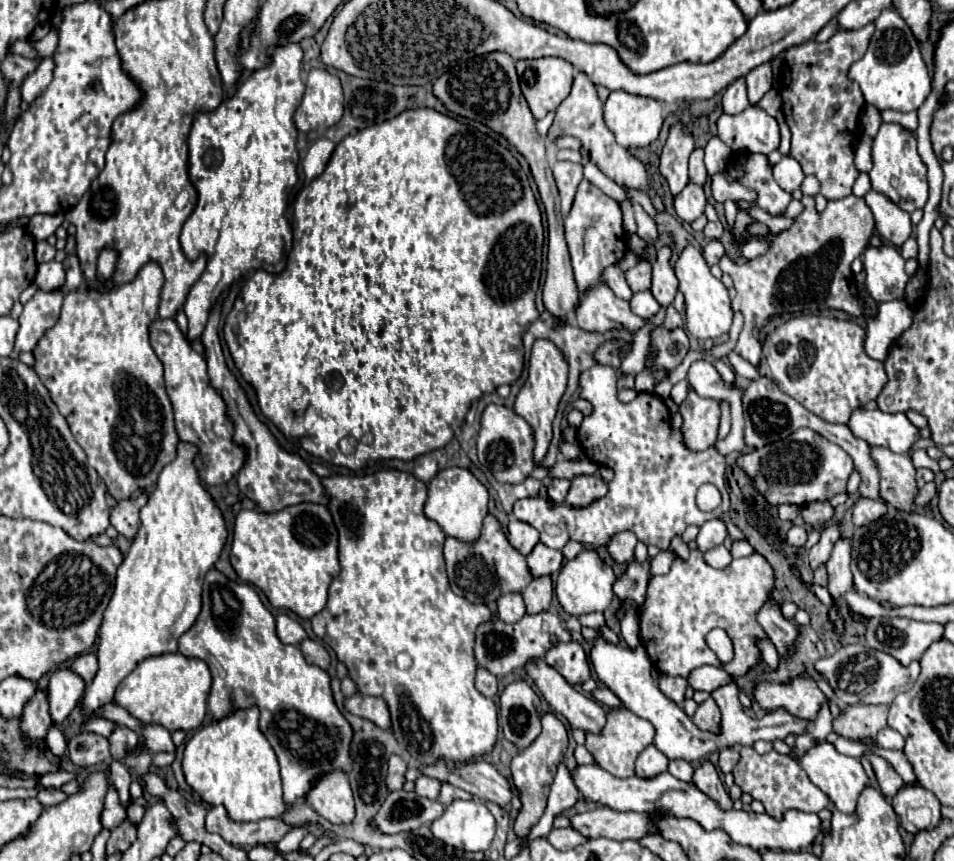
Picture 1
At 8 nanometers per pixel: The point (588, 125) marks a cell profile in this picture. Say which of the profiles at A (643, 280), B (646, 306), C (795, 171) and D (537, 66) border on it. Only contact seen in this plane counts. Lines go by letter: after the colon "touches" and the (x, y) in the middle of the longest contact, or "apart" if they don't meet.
A: apart
B: apart
C: apart
D: touches (569, 90)

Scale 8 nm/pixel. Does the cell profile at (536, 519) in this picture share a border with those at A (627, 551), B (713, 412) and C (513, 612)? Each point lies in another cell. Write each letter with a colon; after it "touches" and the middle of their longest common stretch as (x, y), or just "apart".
A: touches (623, 531)
B: touches (690, 447)
C: apart

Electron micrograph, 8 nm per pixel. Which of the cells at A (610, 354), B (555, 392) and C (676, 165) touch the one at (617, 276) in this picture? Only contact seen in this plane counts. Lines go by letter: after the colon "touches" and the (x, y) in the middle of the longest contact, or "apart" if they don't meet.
A: apart
B: apart
C: apart

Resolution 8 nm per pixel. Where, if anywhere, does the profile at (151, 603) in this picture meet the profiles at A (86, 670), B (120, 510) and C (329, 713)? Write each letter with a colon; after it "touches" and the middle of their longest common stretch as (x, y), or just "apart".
A: touches (97, 669)
B: touches (139, 517)
C: touches (200, 609)

